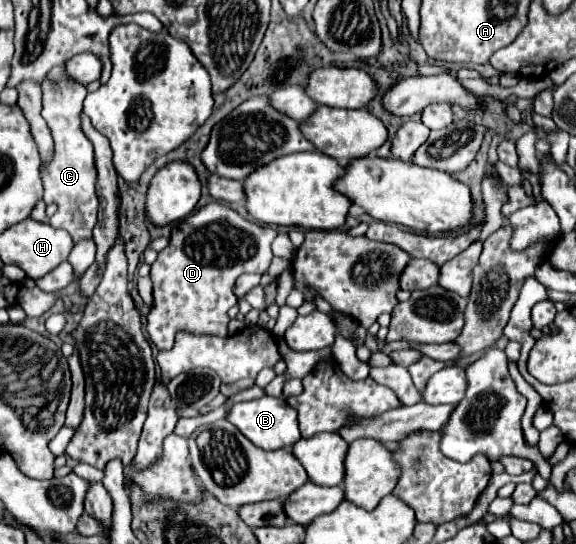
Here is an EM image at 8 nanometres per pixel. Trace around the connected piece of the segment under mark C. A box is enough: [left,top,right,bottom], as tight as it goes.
[40,65,96,241]

